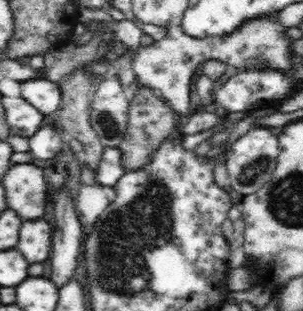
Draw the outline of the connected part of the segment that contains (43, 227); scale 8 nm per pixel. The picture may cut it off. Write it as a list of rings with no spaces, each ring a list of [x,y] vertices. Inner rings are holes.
[[[25,221],[17,249],[29,263],[41,263],[51,255],[53,229],[47,221]]]

